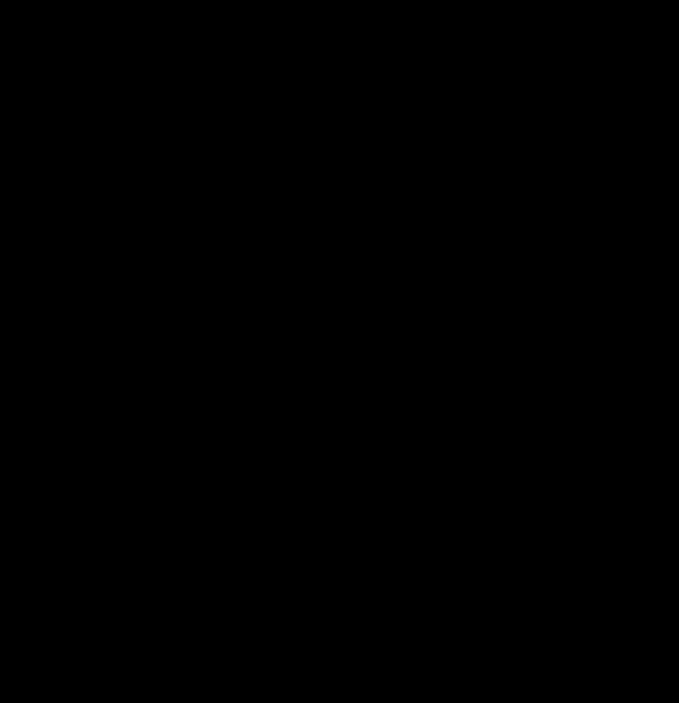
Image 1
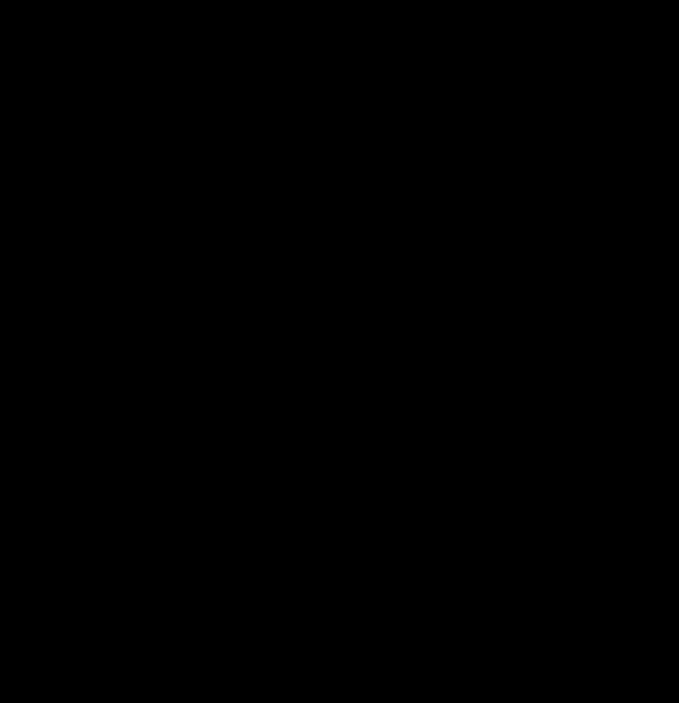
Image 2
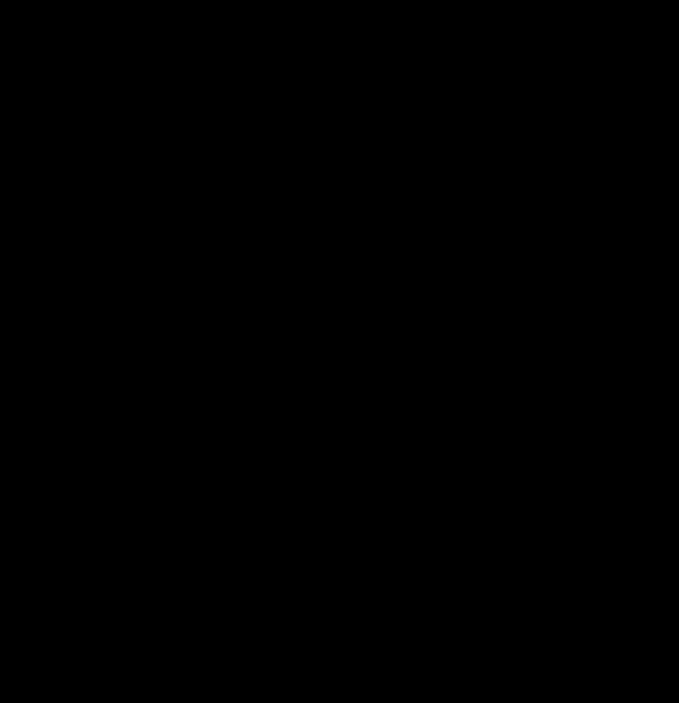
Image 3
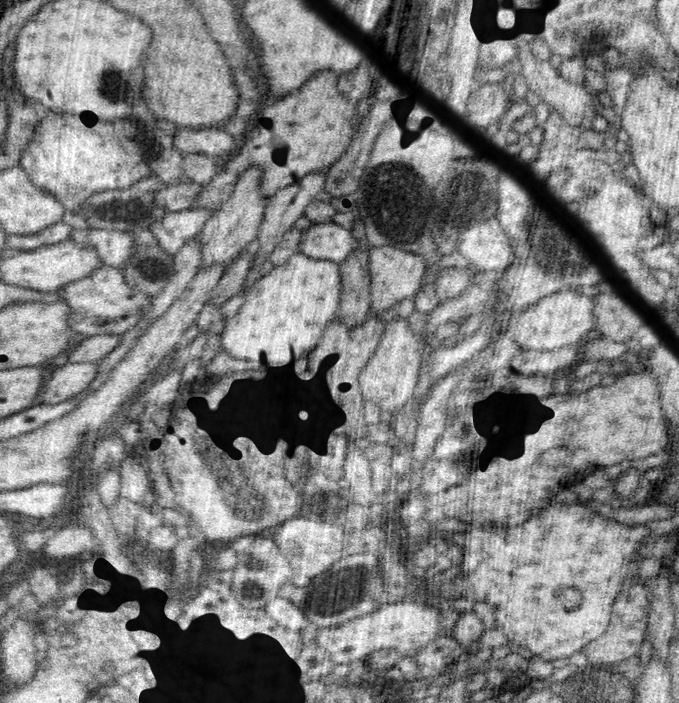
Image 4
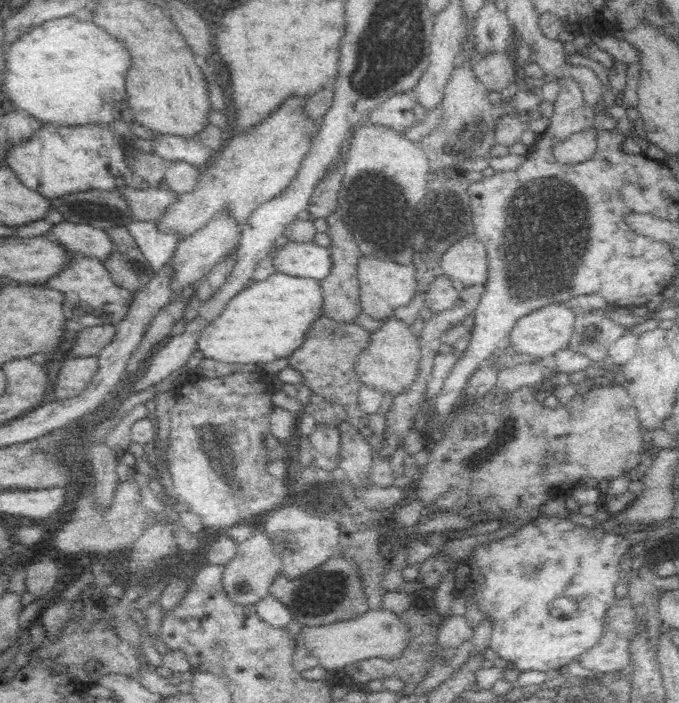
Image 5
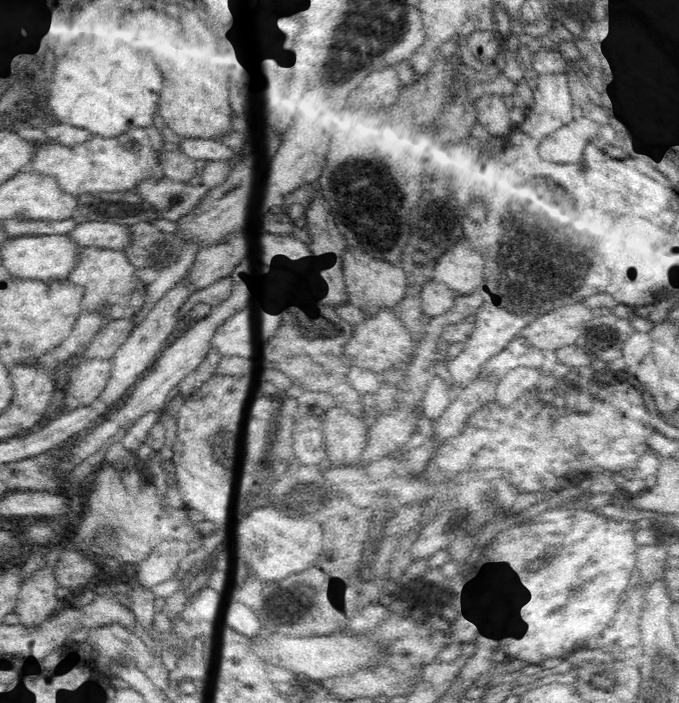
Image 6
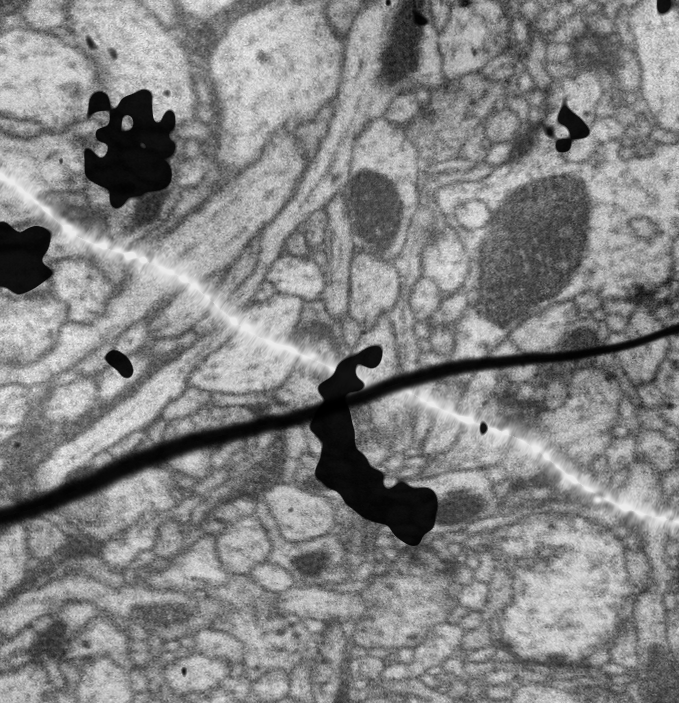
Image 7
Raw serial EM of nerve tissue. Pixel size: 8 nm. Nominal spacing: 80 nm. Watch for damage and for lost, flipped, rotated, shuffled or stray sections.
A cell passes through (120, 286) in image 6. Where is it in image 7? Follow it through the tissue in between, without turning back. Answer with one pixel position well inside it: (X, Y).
(78, 283)

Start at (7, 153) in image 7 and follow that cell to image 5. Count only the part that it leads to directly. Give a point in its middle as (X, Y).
(58, 161)

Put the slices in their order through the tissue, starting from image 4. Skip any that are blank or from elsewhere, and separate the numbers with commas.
4, 5, 6, 7

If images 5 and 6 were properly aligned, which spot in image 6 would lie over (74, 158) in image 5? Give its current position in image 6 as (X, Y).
(117, 167)

